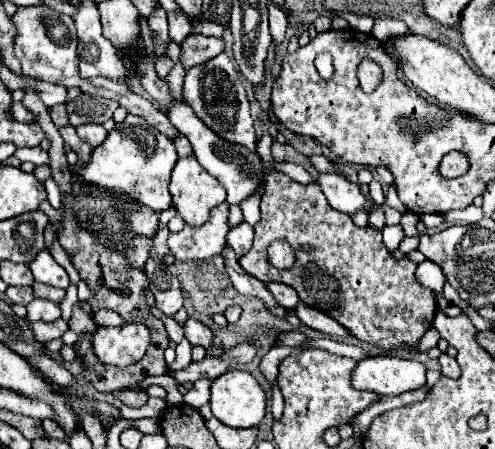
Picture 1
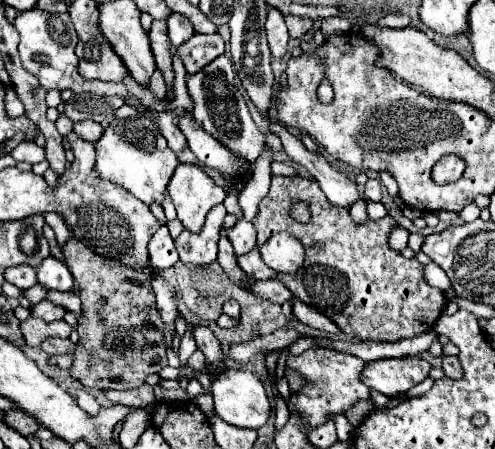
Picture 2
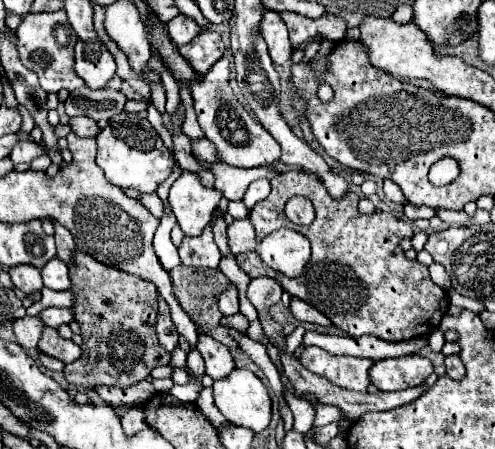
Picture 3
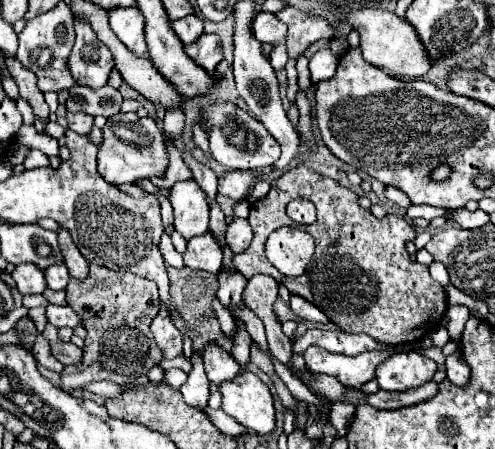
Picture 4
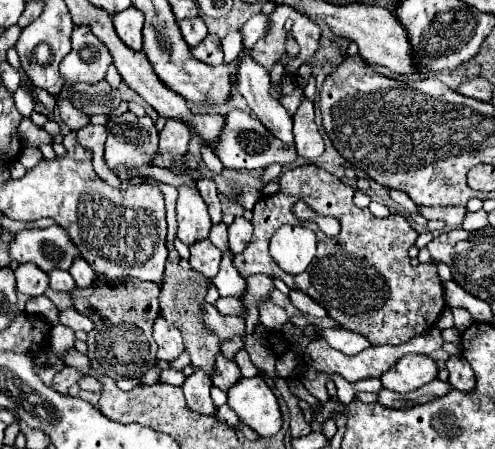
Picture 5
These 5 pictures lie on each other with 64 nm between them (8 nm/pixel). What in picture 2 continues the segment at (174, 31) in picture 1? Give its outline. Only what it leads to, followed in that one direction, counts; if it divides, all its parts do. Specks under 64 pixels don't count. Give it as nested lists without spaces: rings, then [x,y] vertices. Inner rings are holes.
[[[172,14],[168,18],[168,38],[174,46],[184,44],[186,40],[190,40],[194,36],[194,26],[190,24],[190,20],[182,14]]]

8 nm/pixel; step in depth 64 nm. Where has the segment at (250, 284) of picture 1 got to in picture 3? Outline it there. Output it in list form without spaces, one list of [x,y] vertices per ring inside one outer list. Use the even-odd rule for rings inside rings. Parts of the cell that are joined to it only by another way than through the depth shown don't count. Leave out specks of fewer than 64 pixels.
[[[214,212],[212,216],[216,216],[216,222],[212,222],[212,232],[214,232],[214,240],[216,240],[216,244],[218,244],[218,248],[220,248],[220,252],[222,252],[222,256],[226,256],[226,254],[230,252],[230,248],[228,248],[228,244],[227,244],[228,225],[224,220],[224,216],[218,216],[216,212]]]

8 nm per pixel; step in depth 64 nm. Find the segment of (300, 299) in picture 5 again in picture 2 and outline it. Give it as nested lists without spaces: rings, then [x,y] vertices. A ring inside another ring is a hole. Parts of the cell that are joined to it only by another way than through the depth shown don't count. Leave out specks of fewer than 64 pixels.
[[[292,300],[292,314],[302,322],[302,324],[308,324],[312,328],[318,328],[322,332],[328,332],[328,334],[338,334],[340,330],[336,328],[336,324],[332,324],[332,320],[328,320],[324,314],[320,314],[316,308],[304,304],[302,300]]]

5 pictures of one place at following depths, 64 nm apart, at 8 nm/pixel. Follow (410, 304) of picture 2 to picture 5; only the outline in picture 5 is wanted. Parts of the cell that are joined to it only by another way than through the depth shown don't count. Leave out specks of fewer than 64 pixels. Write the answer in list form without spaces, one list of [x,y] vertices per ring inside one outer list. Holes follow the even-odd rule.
[[[314,164],[284,172],[280,186],[282,190],[278,194],[262,198],[254,206],[252,240],[242,254],[234,256],[234,266],[242,278],[254,274],[266,274],[270,278],[280,276],[288,288],[298,288],[312,296],[342,328],[362,334],[372,346],[402,344],[438,322],[446,302],[436,262],[420,266],[410,264],[408,248],[416,242],[418,232],[402,214],[376,218],[368,208],[358,208],[352,202],[354,188]],[[300,198],[304,198],[304,202],[316,210],[318,216],[336,216],[342,222],[340,236],[328,238],[316,222],[302,222],[296,218],[294,204]],[[284,224],[304,224],[318,236],[318,256],[302,274],[282,272],[268,252],[274,230]]]

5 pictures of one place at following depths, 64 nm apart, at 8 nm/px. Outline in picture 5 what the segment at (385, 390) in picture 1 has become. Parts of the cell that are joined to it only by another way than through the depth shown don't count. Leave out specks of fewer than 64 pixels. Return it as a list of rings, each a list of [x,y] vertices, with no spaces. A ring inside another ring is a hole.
[[[408,354],[402,356],[396,362],[396,366],[382,376],[382,384],[388,390],[406,394],[436,380],[436,376],[438,376],[438,366],[430,356]]]

